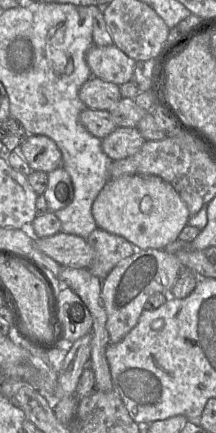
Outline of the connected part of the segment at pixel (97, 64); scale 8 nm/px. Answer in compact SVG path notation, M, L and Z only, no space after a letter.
M94 44L86 53L86 63L92 76L117 85L131 80L136 62L114 44L109 46Z

